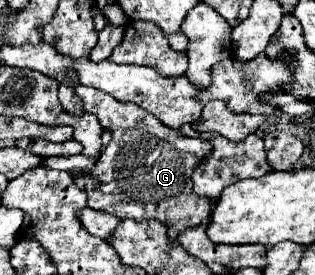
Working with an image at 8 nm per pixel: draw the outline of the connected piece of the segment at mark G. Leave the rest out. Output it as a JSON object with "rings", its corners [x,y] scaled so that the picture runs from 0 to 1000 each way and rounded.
{"rings":[[[229,276],[229,291],[222,313],[260,356],[267,400],[298,415],[330,465],[356,473],[356,509],[292,618],[222,618],[229,647],[292,640],[317,662],[305,691],[273,691],[279,749],[349,771],[381,800],[521,800],[546,851],[603,822],[654,815],[667,793],[667,727],[616,705],[610,625],[673,560],[673,524],[641,502],[578,495],[571,480],[508,451],[483,415],[413,393],[413,378],[381,378],[337,335],[267,320],[248,305],[241,276]]]}

